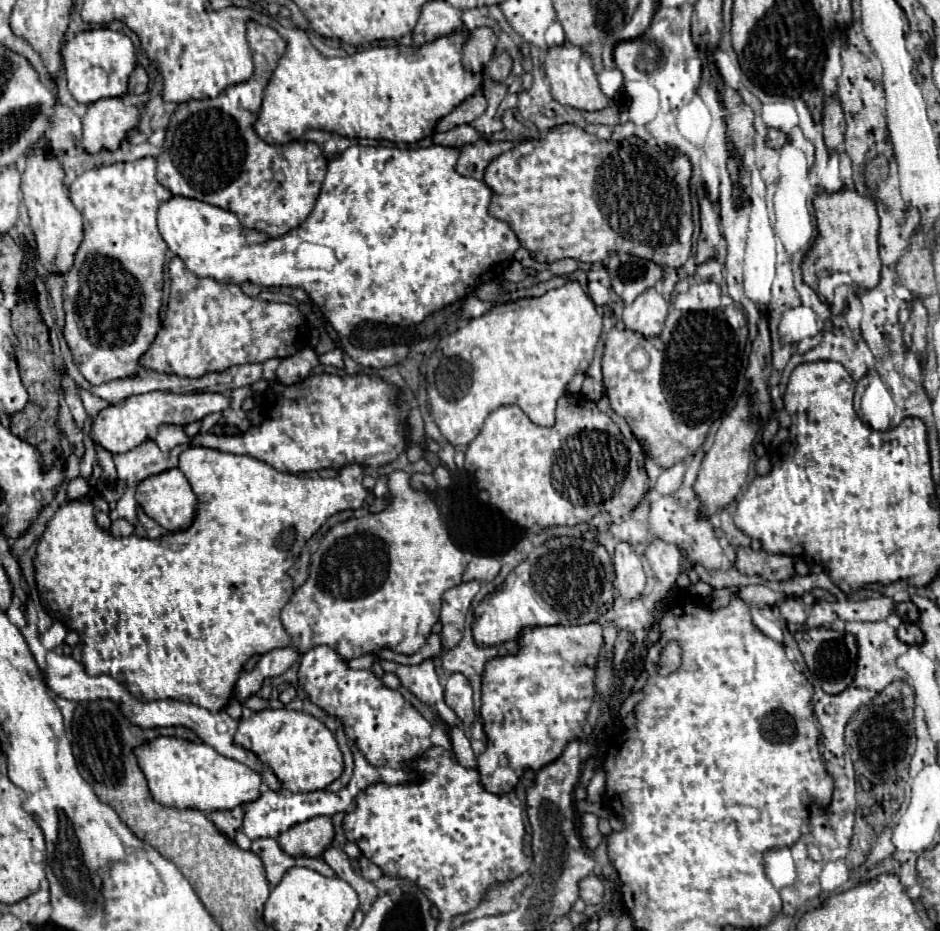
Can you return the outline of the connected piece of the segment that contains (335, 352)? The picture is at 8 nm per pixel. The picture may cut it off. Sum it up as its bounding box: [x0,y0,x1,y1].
[318,349,344,367]

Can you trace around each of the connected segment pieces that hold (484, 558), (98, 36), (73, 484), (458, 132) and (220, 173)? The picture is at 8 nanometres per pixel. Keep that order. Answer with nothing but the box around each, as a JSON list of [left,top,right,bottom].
[[462,555,500,581],[62,27,136,105],[67,475,90,500],[434,125,486,147],[158,21,326,237]]

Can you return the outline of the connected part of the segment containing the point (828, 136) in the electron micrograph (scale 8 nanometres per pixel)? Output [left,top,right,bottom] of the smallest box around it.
[822,97,844,153]

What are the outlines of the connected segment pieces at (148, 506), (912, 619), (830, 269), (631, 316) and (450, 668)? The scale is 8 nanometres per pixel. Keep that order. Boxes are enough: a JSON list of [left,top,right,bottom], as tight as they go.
[[136,469,196,531],[894,601,920,623],[802,189,880,291],[622,287,668,337],[442,625,498,713]]

